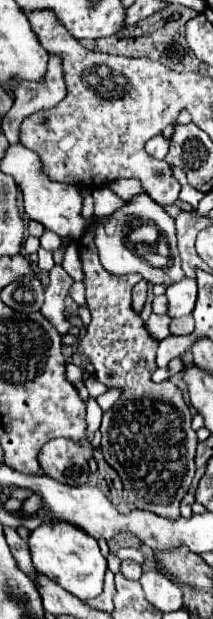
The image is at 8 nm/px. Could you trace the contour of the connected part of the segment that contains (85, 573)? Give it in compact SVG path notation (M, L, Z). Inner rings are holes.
M50 521L42 523L38 529L30 531L28 537L34 569L56 581L68 593L76 595L78 599L94 599L102 593L102 581L106 573L106 559L98 547L98 541L90 537L80 527L74 527L66 521Z

